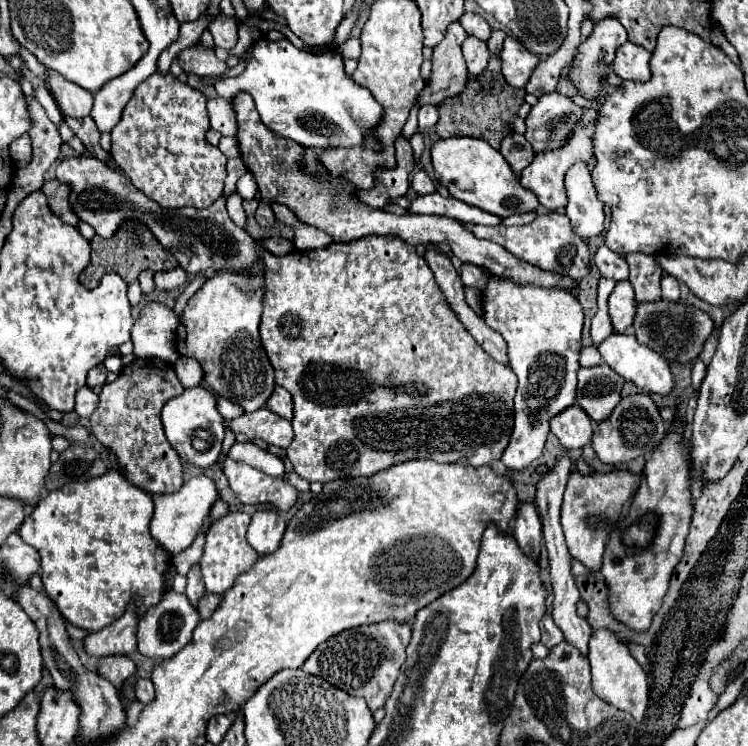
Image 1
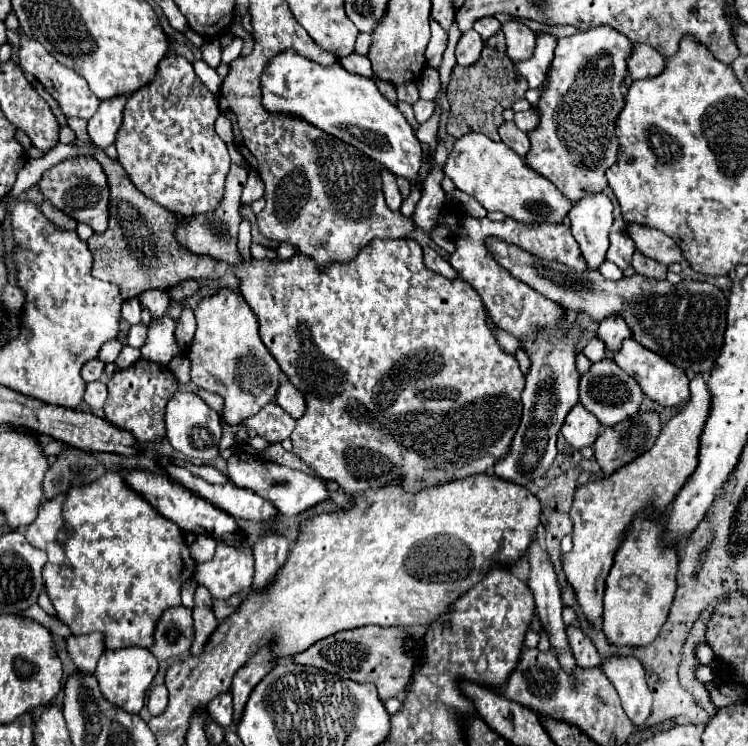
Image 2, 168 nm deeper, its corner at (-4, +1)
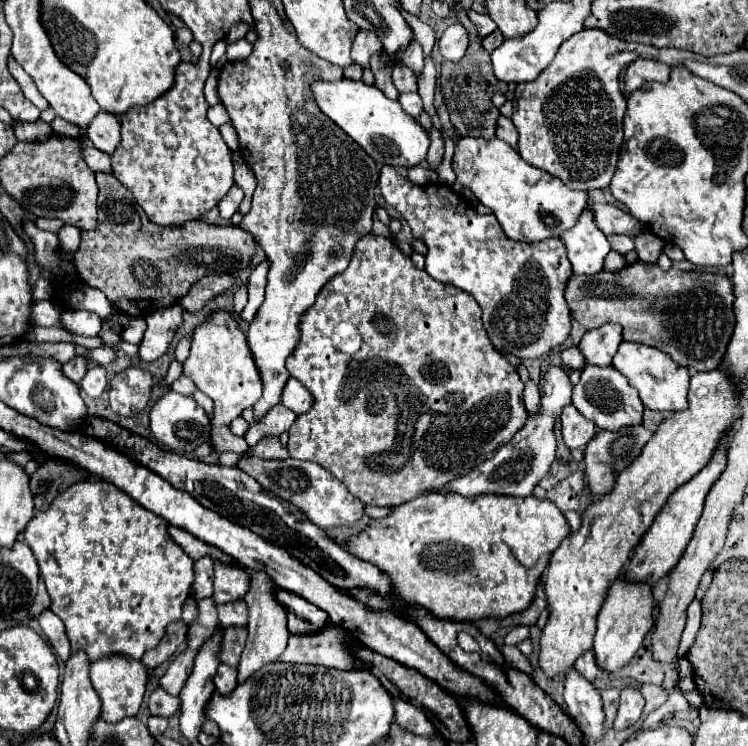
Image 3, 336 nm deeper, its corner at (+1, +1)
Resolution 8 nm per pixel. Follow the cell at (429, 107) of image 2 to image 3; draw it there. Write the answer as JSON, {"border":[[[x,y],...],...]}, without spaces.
{"border":[[[417,92],[401,94],[401,96],[399,96],[399,102],[401,102],[403,110],[405,110],[409,116],[413,116],[415,120],[417,120],[417,118],[419,118],[419,114],[423,112],[423,102],[421,102],[421,98],[419,98],[419,94],[417,94]]]}

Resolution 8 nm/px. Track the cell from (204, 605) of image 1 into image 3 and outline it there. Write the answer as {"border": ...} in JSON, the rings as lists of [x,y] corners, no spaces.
{"border":[[[239,598],[235,602],[217,604],[219,612],[219,624],[223,628],[227,626],[247,626],[247,604]]]}

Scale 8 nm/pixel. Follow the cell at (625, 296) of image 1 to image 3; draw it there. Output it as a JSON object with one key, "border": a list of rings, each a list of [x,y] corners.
{"border":[[[603,324],[595,330],[589,330],[579,342],[579,348],[581,348],[587,364],[609,366],[623,340],[621,332],[623,330],[619,324]]]}

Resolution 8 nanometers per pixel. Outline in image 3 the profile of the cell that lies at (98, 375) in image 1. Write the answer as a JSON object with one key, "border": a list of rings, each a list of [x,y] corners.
{"border":[[[81,356],[71,358],[67,364],[63,364],[63,374],[73,380],[75,384],[79,384],[83,380],[83,376],[87,374],[87,360]]]}

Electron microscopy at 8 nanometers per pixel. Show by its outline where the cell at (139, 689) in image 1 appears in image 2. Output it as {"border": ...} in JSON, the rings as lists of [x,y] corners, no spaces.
{"border":[[[154,686],[150,690],[150,696],[148,696],[148,710],[152,716],[158,716],[166,710],[168,706],[168,690],[166,686]]]}

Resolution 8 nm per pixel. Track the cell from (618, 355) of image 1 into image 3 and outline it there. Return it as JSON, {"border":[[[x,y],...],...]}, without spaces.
{"border":[[[621,342],[619,352],[613,358],[613,366],[629,380],[633,388],[639,390],[641,400],[651,410],[677,412],[687,408],[687,390],[689,390],[689,372],[687,368],[675,364],[669,354],[643,346],[637,342]]]}

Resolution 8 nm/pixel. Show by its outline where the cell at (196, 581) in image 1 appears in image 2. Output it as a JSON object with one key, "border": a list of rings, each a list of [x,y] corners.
{"border":[[[204,586],[196,588],[194,594],[194,644],[190,648],[192,656],[200,656],[204,652],[206,642],[210,640],[212,632],[218,628],[218,620],[212,612],[212,596]]]}

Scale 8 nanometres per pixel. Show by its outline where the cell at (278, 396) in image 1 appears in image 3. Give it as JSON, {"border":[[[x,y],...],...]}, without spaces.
{"border":[[[289,378],[285,388],[283,388],[283,394],[281,394],[281,404],[299,416],[311,408],[313,398],[311,398],[309,390],[299,380]]]}

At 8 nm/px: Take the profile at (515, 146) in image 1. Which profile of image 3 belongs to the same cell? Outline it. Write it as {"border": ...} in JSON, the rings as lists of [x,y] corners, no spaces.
{"border":[[[501,116],[497,120],[497,138],[507,142],[511,148],[517,148],[517,130],[515,130],[513,122],[509,118],[505,118],[505,116]]]}

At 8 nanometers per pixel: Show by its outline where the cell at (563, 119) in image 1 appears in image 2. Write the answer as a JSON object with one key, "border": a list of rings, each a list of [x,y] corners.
{"border":[[[532,108],[528,112],[516,112],[514,114],[514,124],[522,130],[522,132],[530,132],[532,128],[536,128],[538,124],[538,112]]]}

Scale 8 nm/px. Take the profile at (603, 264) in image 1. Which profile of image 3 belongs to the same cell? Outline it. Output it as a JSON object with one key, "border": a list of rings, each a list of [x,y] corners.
{"border":[[[621,234],[609,236],[609,242],[611,242],[611,248],[613,248],[615,252],[619,252],[621,256],[629,254],[629,252],[635,248],[635,246],[633,246],[633,238],[627,238],[627,236],[621,236]]]}

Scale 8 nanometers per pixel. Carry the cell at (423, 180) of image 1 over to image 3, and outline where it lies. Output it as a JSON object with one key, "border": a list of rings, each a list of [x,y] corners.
{"border":[[[431,56],[425,58],[425,68],[423,74],[419,76],[417,84],[419,84],[419,96],[423,98],[425,110],[435,118],[435,106],[433,106],[433,90],[435,90],[435,78],[437,78],[437,70],[435,70],[435,62]]]}

